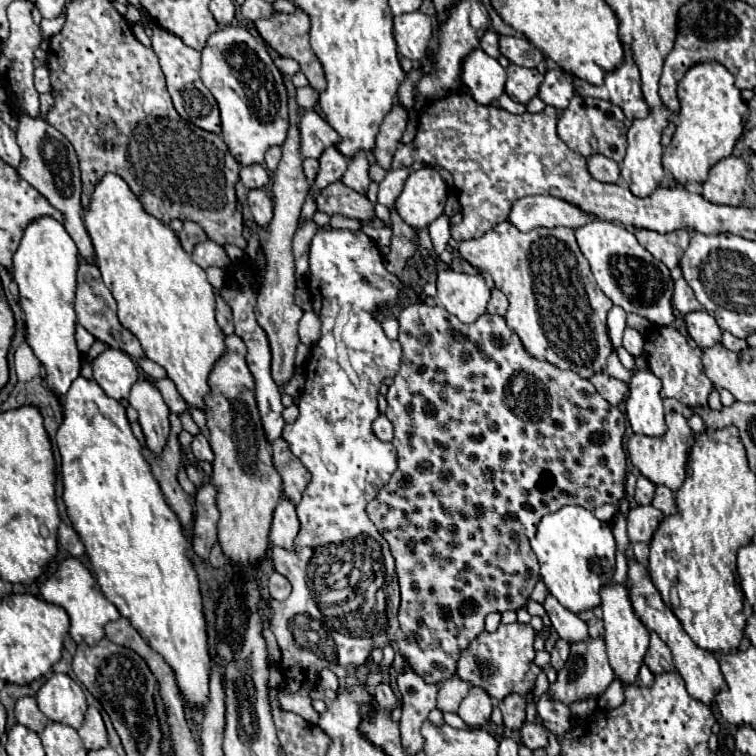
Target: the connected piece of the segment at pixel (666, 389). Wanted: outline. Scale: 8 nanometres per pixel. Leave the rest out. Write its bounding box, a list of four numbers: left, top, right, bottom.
[645,327,713,407]

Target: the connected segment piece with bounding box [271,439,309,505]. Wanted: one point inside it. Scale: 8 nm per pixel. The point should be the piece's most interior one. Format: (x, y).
(295, 476)

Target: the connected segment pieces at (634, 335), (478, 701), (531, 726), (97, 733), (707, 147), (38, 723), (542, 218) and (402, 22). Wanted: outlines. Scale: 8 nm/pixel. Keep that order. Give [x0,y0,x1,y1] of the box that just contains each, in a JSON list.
[[623,327,643,355],[457,687,491,729],[521,723,549,749],[79,705,109,749],[663,61,749,183],[15,697,49,733],[509,197,593,231],[393,11,433,63]]

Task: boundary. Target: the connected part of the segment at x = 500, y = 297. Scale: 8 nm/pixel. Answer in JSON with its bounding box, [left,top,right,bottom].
[487,289,509,315]

